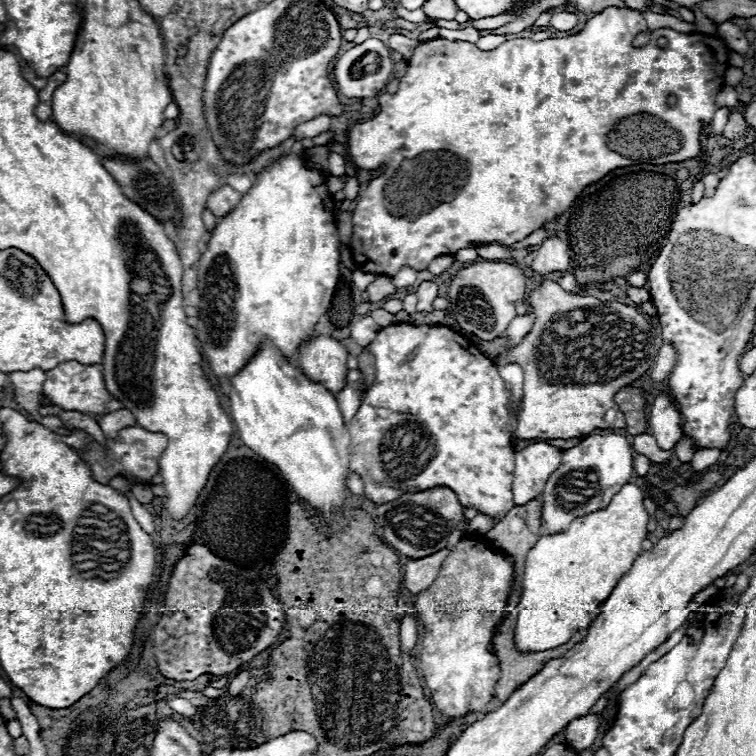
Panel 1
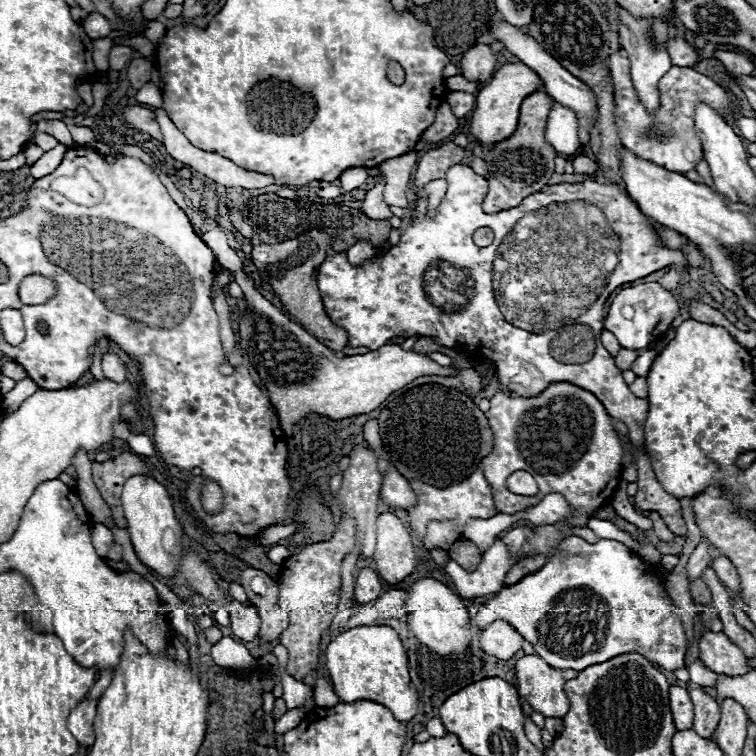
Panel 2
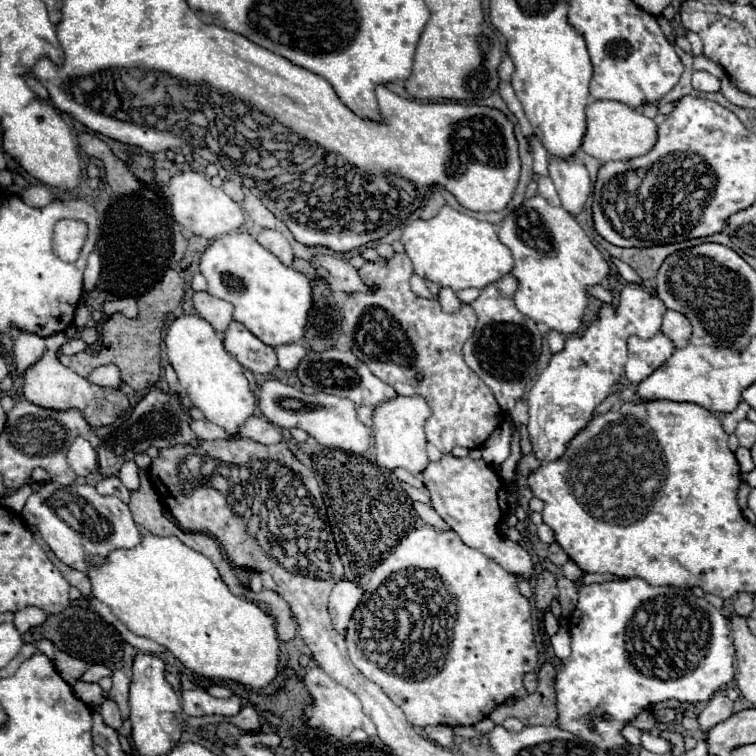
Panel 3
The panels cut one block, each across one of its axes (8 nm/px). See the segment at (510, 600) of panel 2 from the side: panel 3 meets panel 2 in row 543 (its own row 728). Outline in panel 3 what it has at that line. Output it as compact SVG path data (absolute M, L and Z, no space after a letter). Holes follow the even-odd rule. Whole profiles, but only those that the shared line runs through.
M622 578L602 584L586 584L578 594L580 600L568 622L572 654L564 660L556 676L556 694L558 726L582 740L588 740L602 750L624 748L626 740L620 736L620 730L640 710L668 698L688 704L706 702L720 690L720 686L726 686L734 678L736 652L728 620L710 602L696 598L692 590L650 586L640 578ZM602 714L610 714L612 718L604 720ZM590 724L594 724L596 730L590 730Z

